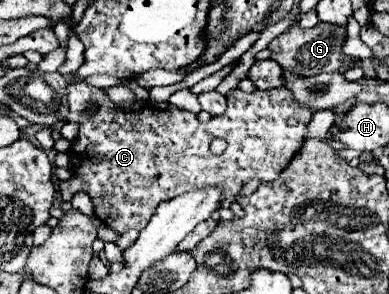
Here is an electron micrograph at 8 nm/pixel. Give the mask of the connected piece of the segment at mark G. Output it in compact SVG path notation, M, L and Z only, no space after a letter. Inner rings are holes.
M318 23L312 29L300 29L292 27L290 31L278 35L268 47L272 49L272 59L280 63L282 69L292 71L294 75L310 77L316 73L334 73L340 71L346 55L342 51L342 45L346 41L346 27L342 25L328 25L328 23Z

